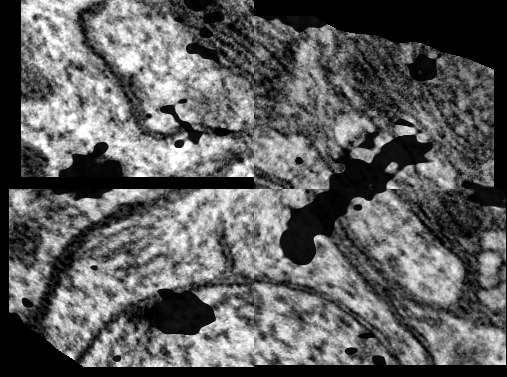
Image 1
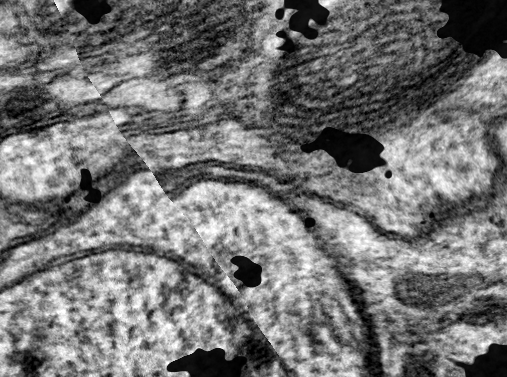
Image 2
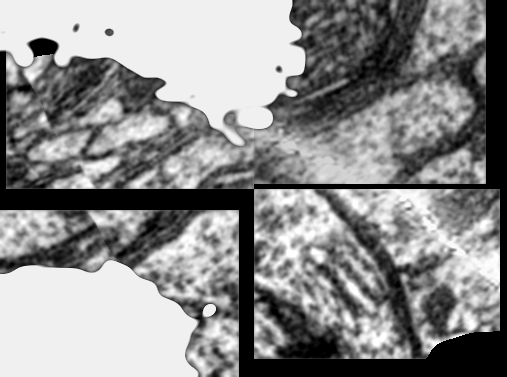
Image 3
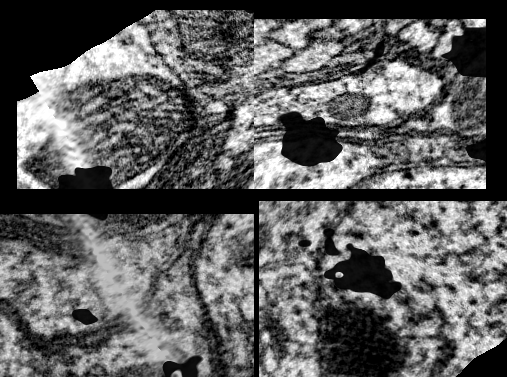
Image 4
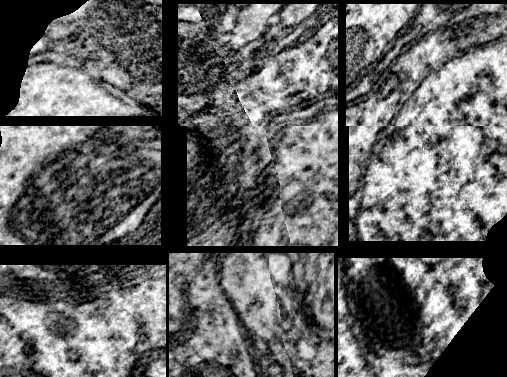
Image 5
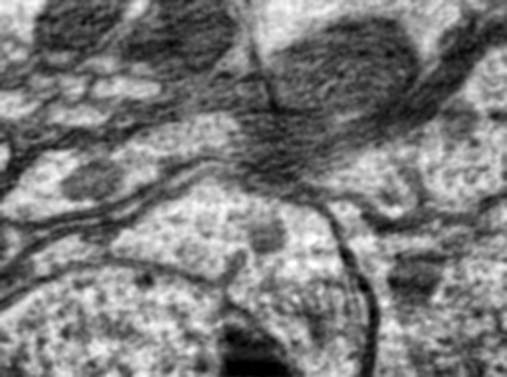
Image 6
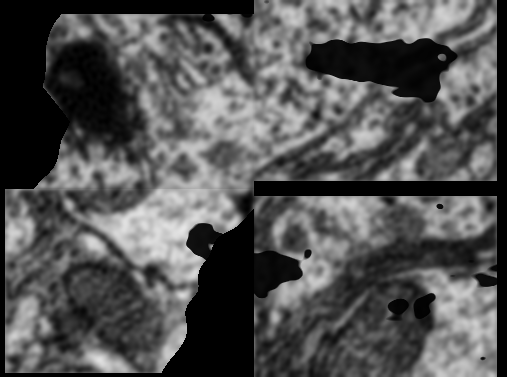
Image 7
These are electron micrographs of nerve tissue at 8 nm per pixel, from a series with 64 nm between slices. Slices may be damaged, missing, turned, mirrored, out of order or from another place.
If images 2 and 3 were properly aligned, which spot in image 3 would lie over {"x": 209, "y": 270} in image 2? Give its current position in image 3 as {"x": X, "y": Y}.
{"x": 229, "y": 307}

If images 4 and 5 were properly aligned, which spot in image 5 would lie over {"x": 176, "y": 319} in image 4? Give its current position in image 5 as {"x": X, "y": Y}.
{"x": 213, "y": 332}

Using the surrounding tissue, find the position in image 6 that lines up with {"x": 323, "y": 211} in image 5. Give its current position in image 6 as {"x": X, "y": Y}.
{"x": 256, "y": 266}

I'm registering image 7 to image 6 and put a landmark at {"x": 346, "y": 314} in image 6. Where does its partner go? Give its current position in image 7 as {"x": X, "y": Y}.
{"x": 194, "y": 48}

